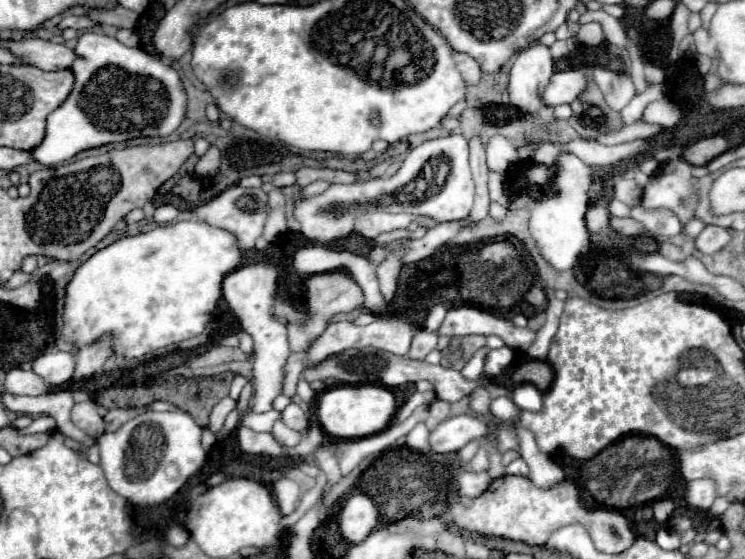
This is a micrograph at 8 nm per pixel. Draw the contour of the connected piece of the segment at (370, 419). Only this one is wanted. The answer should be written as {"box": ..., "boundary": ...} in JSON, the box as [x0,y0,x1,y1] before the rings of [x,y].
{"box":[317,384,395,440],"boundary":[[[365,384],[365,386],[337,386],[325,390],[317,398],[317,419],[321,428],[333,436],[343,440],[357,440],[385,430],[395,414],[395,398],[381,384]]]}

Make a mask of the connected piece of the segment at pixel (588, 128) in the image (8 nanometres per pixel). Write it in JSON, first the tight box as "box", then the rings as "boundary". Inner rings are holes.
{"box":[569,86,623,140],"boundary":[[[591,86],[583,96],[579,96],[579,100],[571,102],[571,108],[573,116],[569,118],[569,124],[581,138],[595,140],[601,134],[617,132],[623,128],[621,114],[607,106],[597,86]]]}

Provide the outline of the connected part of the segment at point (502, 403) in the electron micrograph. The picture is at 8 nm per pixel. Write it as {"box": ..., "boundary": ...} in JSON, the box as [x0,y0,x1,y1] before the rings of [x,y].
{"box":[491,396,517,422],"boundary":[[[501,396],[501,398],[495,398],[491,402],[491,412],[503,422],[513,422],[517,416],[517,406],[509,398]]]}

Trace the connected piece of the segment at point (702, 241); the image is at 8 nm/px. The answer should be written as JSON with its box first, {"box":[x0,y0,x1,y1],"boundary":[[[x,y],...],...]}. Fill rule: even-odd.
{"box":[695,226,729,254],"boundary":[[[705,226],[705,230],[695,238],[695,248],[703,254],[715,254],[729,242],[729,232],[717,226]]]}

